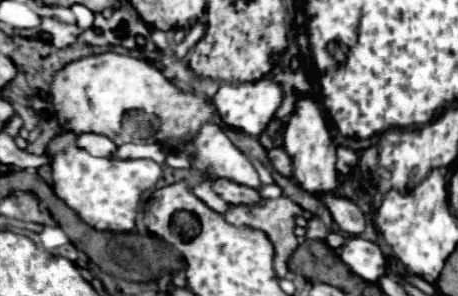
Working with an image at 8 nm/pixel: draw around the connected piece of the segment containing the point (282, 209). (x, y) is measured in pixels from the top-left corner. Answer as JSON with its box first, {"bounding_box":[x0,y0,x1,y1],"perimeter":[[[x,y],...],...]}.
{"bounding_box":[223,195,303,277],"perimeter":[[[281,195],[277,199],[263,199],[261,203],[253,203],[253,205],[231,205],[223,213],[223,219],[233,225],[247,225],[247,227],[261,229],[269,237],[269,241],[275,245],[275,273],[277,273],[277,277],[285,277],[289,273],[287,261],[293,255],[293,251],[297,249],[297,237],[295,237],[293,229],[295,229],[295,217],[299,217],[299,215],[303,215],[303,209],[295,201],[291,201],[287,195]]]}

